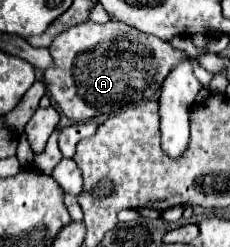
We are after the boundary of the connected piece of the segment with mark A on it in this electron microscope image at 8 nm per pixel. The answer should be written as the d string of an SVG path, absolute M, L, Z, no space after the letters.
M88 20L54 38L48 50L54 64L44 70L42 80L60 112L76 122L154 98L170 70L180 60L190 60L168 42L140 34L140 30L118 20L108 20L106 24Z

